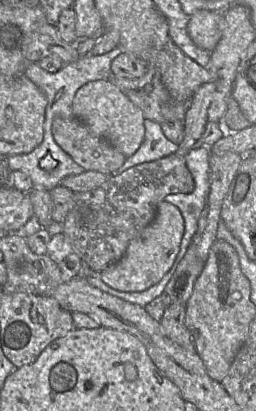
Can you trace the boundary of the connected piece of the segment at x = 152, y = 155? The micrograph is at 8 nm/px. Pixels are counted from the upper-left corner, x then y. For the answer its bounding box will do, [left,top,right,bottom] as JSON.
[115,119,178,173]

